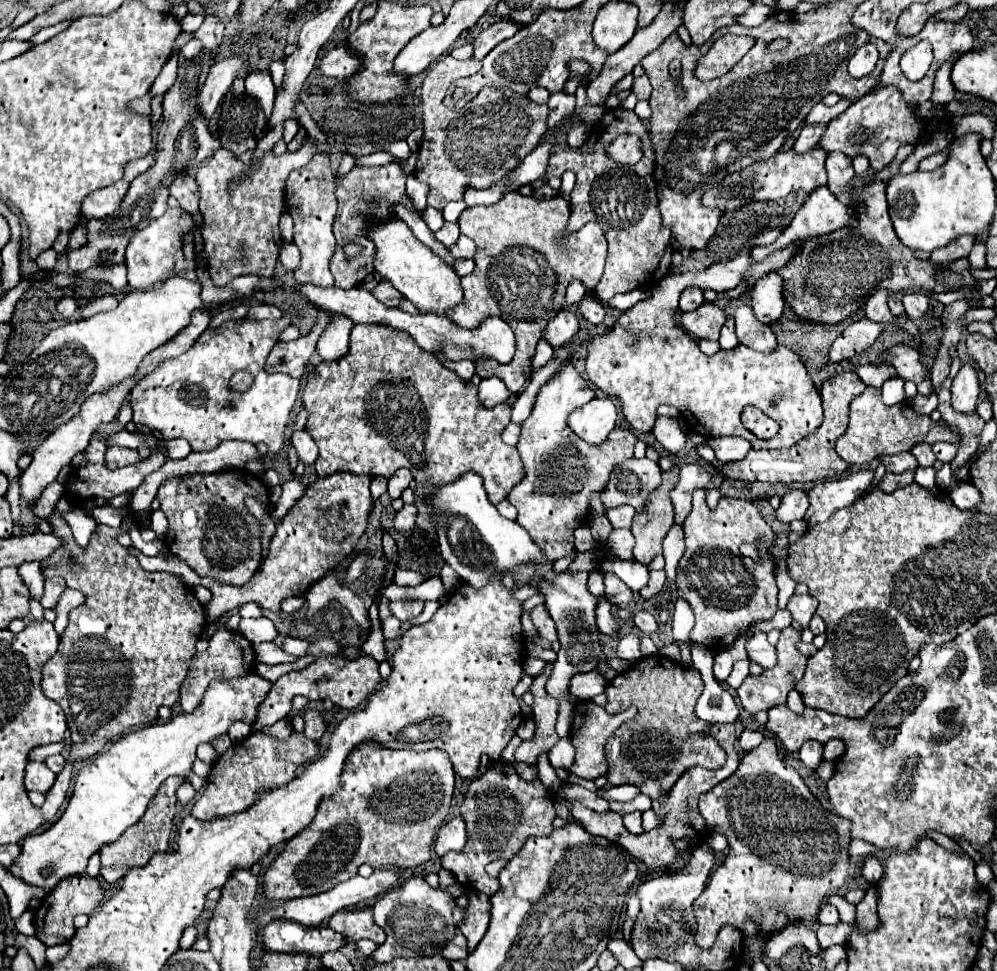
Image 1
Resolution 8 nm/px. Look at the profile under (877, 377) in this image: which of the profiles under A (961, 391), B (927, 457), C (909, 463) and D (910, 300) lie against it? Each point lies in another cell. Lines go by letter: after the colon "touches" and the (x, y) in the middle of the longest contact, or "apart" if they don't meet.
A: apart
B: apart
C: apart
D: apart

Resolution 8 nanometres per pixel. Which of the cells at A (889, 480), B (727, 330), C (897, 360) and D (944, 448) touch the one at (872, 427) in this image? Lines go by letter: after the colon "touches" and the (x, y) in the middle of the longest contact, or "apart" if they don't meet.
A: apart
B: apart
C: apart
D: touches (946, 441)

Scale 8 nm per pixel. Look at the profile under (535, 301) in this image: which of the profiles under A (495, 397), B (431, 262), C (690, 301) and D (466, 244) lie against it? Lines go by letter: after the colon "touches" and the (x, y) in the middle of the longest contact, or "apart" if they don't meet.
A: touches (502, 381)
B: touches (462, 298)
C: apart
D: touches (474, 241)

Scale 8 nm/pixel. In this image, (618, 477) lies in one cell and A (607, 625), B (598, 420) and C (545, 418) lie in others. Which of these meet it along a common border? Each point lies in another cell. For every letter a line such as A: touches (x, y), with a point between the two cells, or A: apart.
A: apart
B: apart
C: touches (612, 468)

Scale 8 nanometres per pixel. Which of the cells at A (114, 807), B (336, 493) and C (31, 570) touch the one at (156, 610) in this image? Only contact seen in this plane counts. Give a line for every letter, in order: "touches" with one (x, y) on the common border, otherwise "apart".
A: touches (104, 748)
B: touches (143, 567)
C: touches (42, 570)

